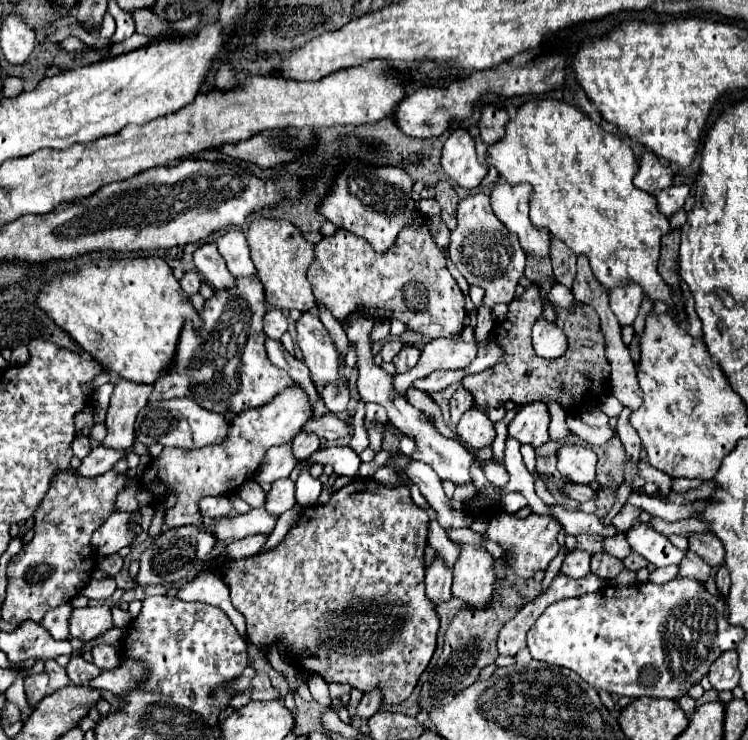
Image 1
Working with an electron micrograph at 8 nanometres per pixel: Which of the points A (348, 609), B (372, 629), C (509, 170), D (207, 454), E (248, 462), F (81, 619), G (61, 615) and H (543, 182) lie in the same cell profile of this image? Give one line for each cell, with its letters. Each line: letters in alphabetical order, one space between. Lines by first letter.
A B
C H
D E
F
G

